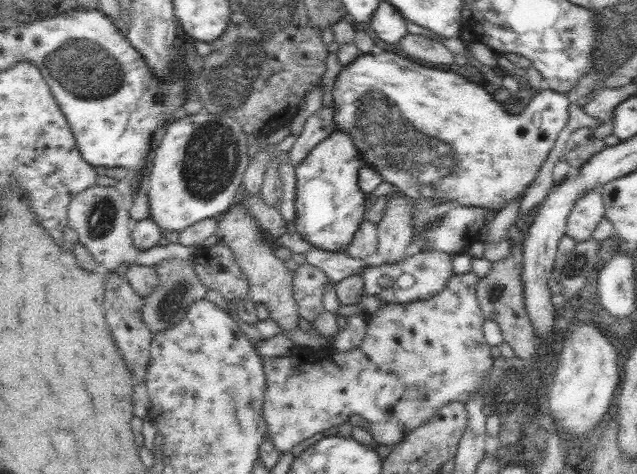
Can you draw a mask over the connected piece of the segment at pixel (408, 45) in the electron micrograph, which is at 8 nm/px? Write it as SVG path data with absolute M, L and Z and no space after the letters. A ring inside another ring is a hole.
M407 34L401 39L401 47L407 55L429 61L429 63L453 63L453 53L438 38L430 38L419 34Z

